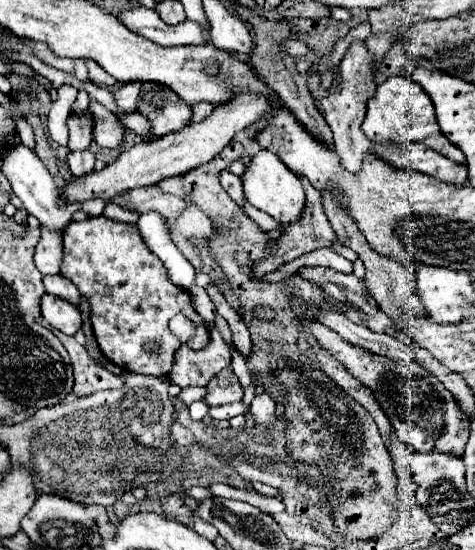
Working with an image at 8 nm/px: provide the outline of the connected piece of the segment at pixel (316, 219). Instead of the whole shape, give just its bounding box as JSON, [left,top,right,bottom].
[256,179,338,277]

